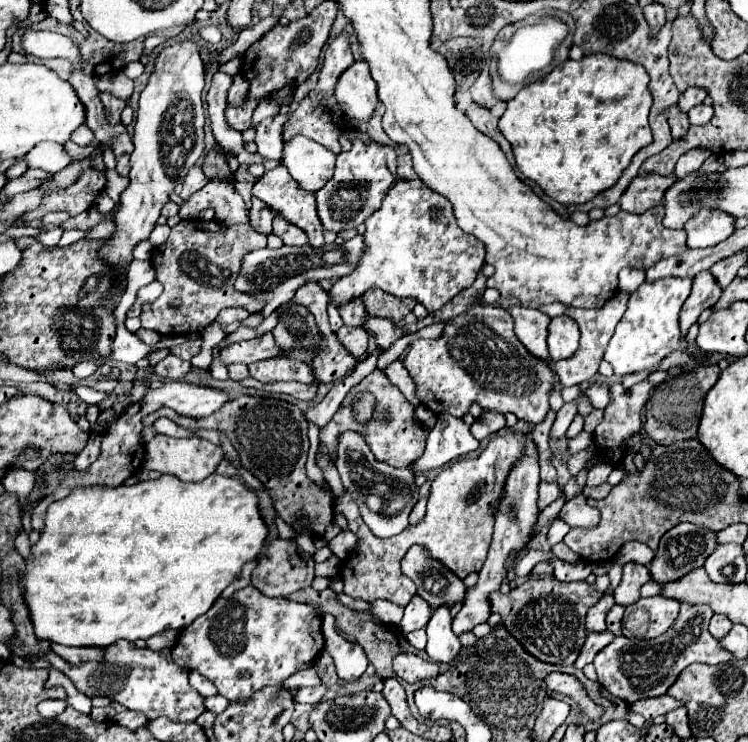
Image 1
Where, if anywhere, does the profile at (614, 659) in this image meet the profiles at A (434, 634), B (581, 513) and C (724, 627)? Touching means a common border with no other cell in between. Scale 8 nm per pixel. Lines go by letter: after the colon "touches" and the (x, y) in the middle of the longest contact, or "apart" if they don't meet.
A: apart
B: apart
C: touches (708, 629)

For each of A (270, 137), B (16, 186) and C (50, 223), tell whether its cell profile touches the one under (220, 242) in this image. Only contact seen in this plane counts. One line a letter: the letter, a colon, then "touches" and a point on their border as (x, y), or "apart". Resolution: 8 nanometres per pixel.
A: apart
B: apart
C: apart

